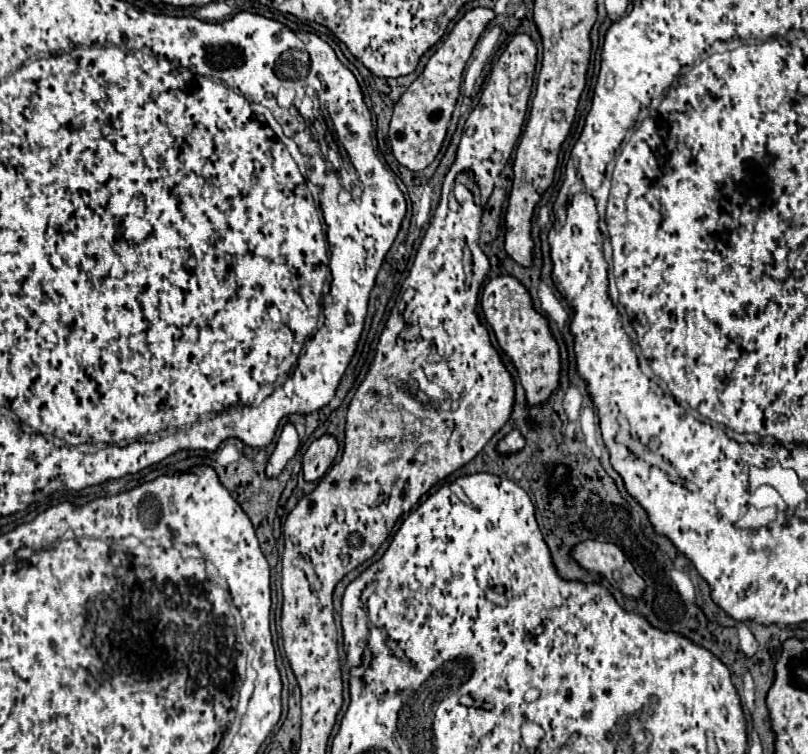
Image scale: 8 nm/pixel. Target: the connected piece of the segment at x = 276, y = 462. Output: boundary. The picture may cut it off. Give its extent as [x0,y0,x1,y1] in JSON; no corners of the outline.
[267,423,299,477]

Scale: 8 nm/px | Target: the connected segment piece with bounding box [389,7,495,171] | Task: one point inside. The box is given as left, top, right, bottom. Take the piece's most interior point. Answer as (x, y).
(420, 118)

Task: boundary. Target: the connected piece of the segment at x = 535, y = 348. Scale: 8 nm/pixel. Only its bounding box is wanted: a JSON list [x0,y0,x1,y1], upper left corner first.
[481,275,559,405]

